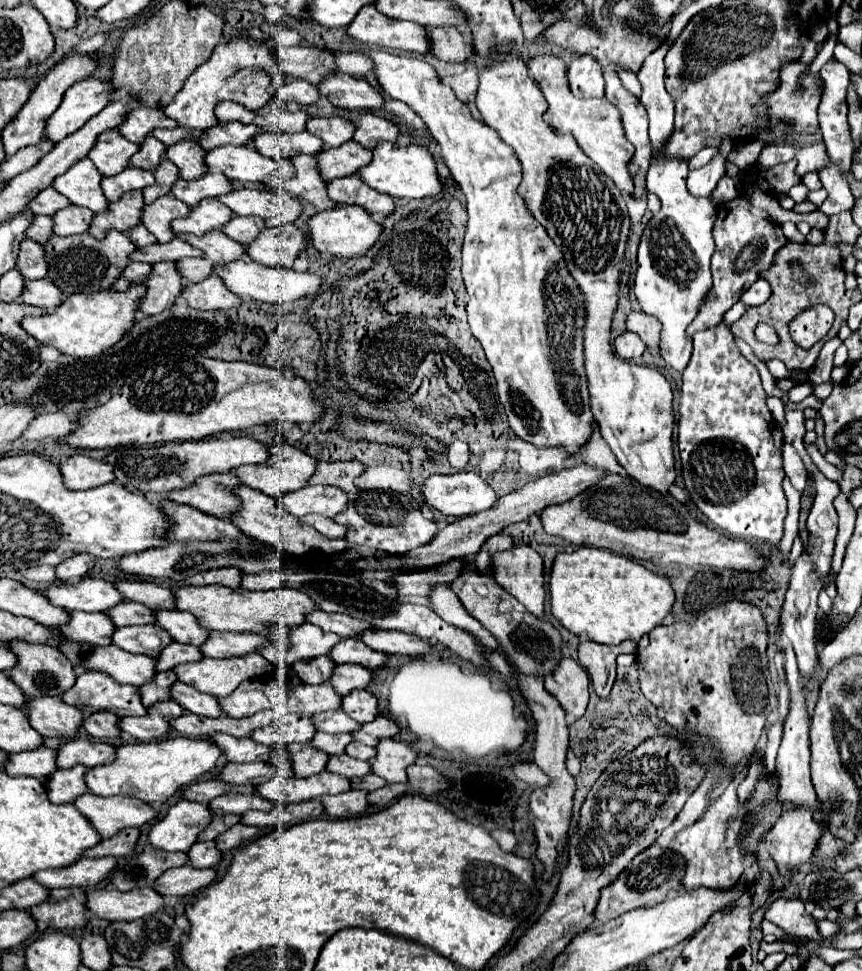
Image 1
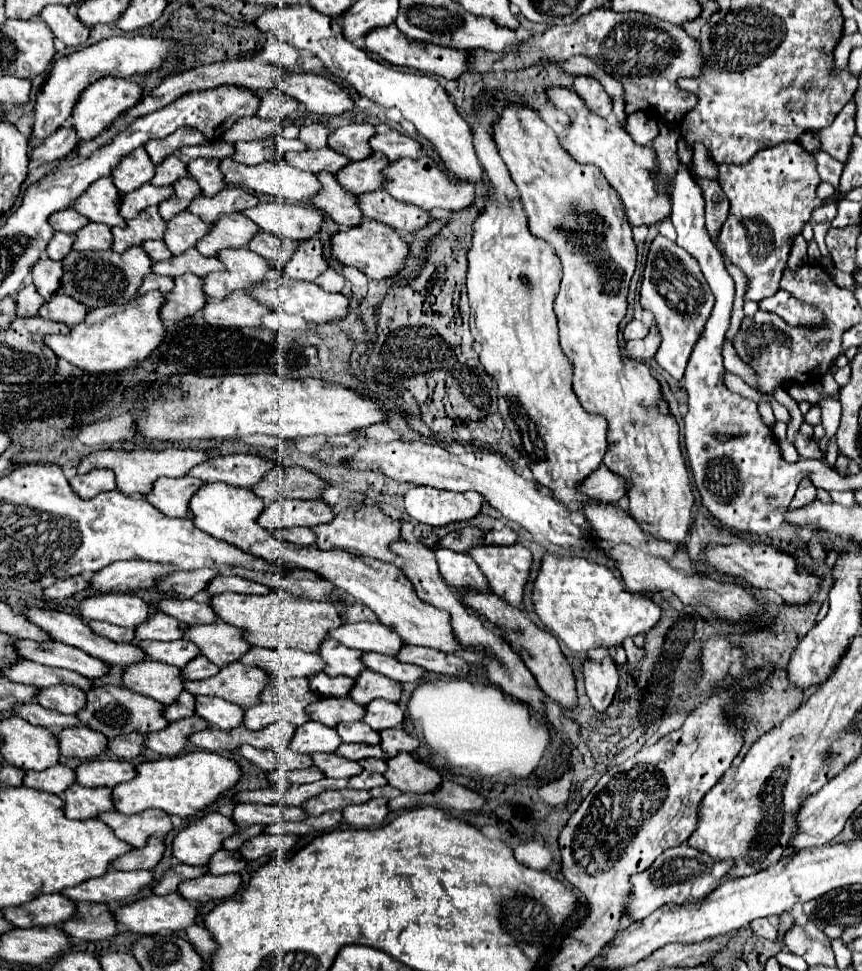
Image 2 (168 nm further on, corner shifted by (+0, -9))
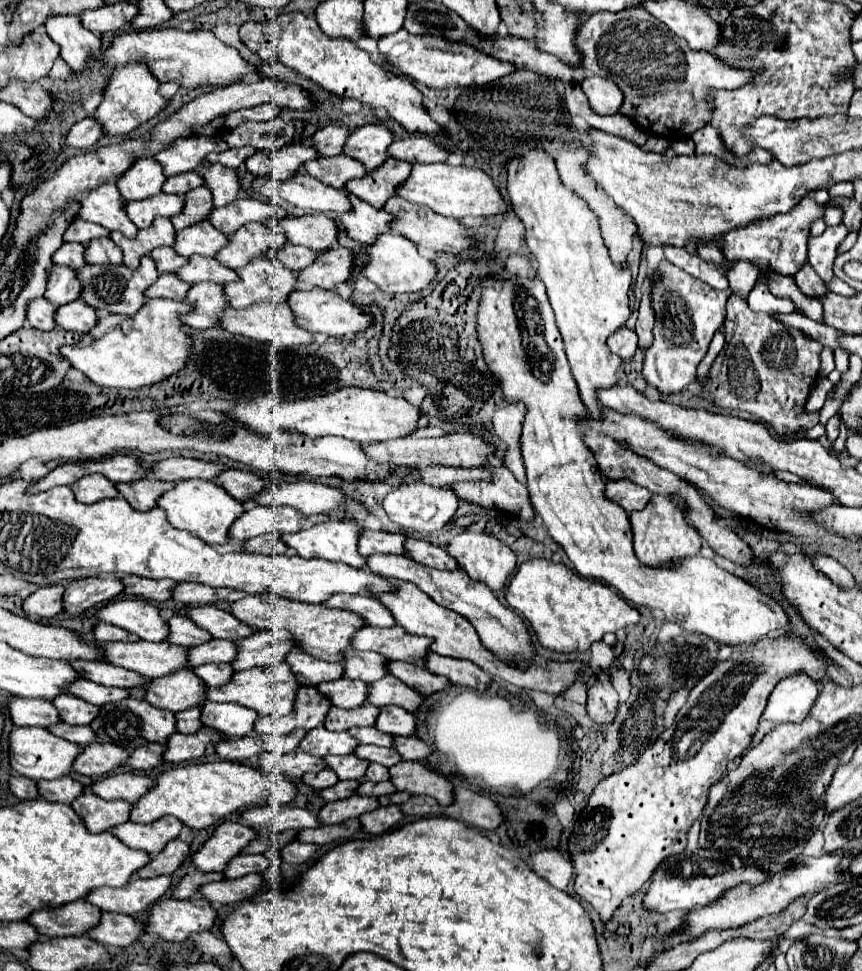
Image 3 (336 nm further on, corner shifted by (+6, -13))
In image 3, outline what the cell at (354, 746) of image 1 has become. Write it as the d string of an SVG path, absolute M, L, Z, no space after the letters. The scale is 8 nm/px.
M369 764L365 776L367 776L367 780L381 782L381 780L389 780L389 770L385 766L379 766L379 764Z

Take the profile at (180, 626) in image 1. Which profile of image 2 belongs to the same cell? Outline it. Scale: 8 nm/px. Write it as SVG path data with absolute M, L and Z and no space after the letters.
M225 622L189 626L189 634L185 634L185 638L193 640L201 648L201 654L221 668L237 662L251 648L243 638L243 632Z

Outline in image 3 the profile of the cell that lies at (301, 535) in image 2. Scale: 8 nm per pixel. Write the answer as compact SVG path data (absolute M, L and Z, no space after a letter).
M263 534L263 536L257 536L257 538L251 538L243 544L243 550L245 552L251 552L251 554L279 554L279 552L287 552L287 546L283 546L283 542L275 542L273 544L273 536L271 534Z

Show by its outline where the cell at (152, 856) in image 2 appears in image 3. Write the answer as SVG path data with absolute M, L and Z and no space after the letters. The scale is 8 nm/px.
M171 840L167 842L167 846L155 854L151 858L151 862L147 866L143 866L141 872L137 872L139 878L153 878L153 876L161 876L161 874L173 874L177 870L177 866L183 862L183 858L189 852L189 844L181 842L181 840Z

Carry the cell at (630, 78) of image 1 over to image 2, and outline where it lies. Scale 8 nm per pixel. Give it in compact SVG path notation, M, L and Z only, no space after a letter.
M641 111L629 115L625 129L642 146L648 145L659 133L656 120Z

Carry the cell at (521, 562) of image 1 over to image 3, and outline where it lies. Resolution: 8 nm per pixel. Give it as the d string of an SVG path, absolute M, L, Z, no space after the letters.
M463 532L459 536L455 536L449 546L447 552L459 562L459 566L477 582L485 582L487 588L491 588L493 592L501 592L509 580L509 576L513 574L515 566L517 566L517 556L515 552L501 544L497 538L487 536L487 534L475 534L475 532Z

